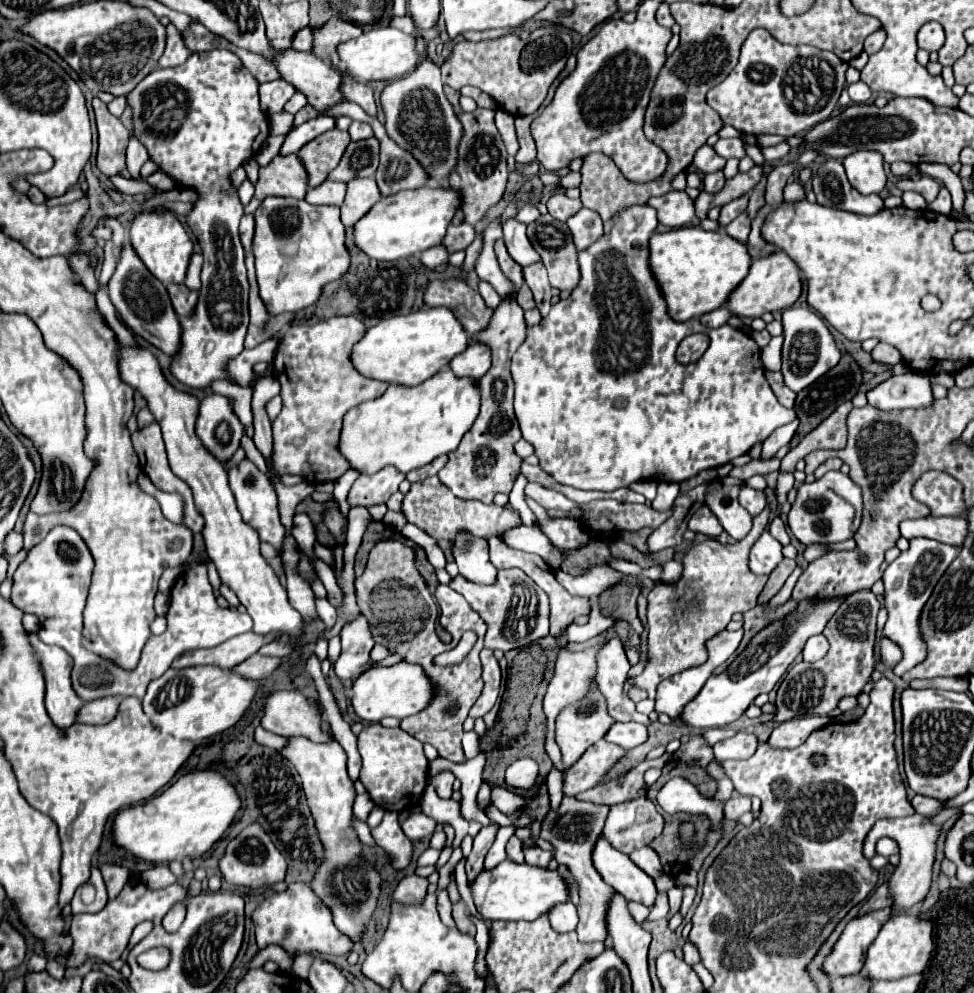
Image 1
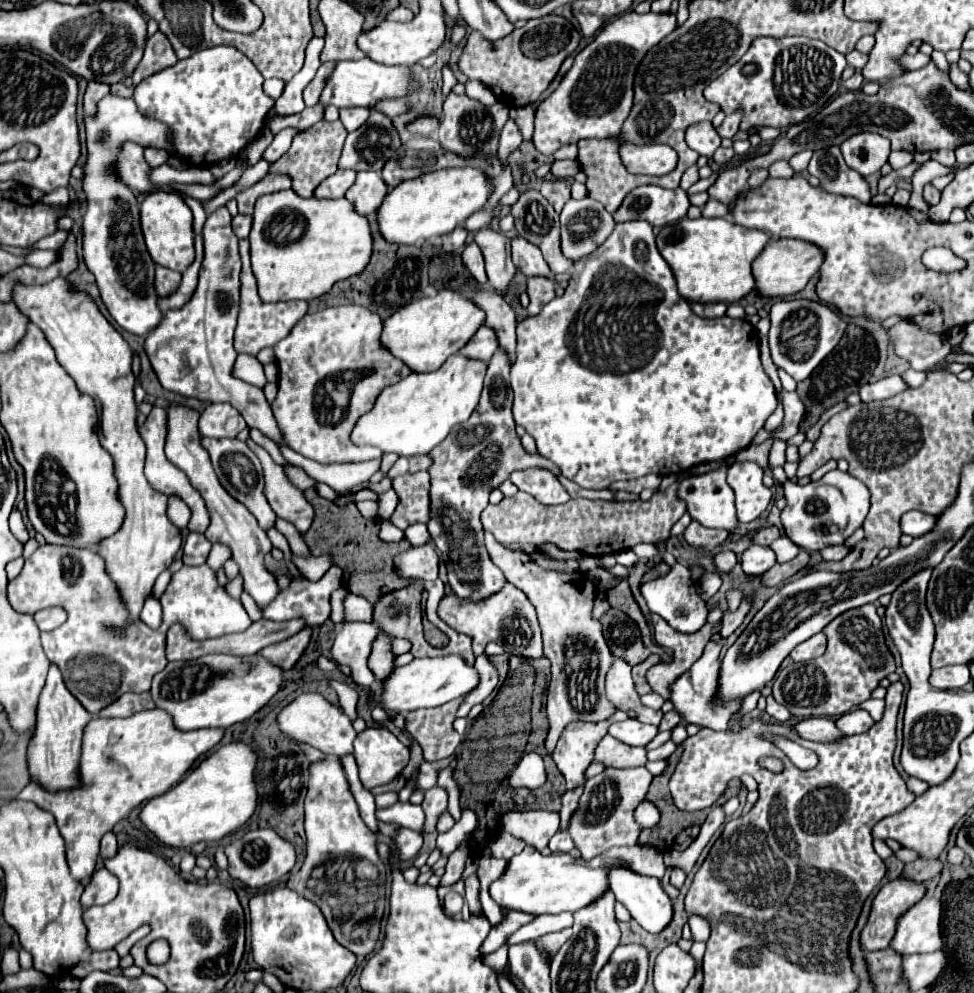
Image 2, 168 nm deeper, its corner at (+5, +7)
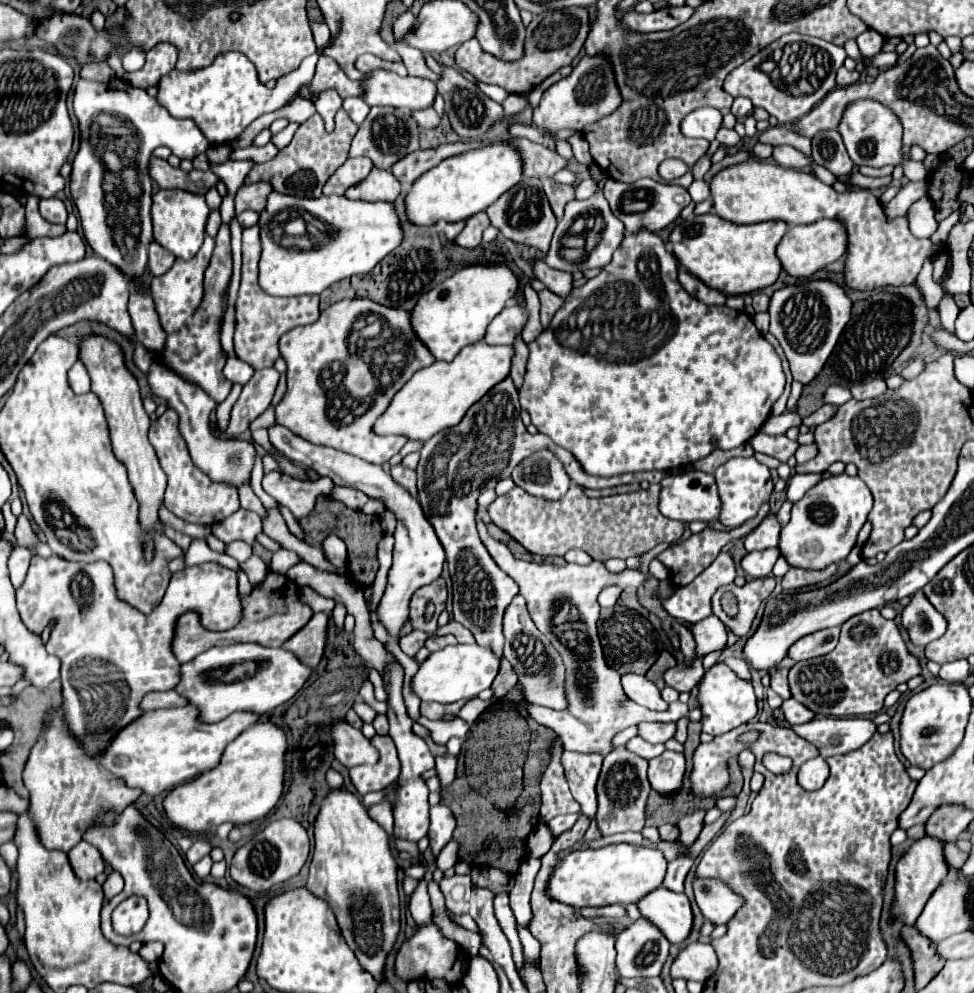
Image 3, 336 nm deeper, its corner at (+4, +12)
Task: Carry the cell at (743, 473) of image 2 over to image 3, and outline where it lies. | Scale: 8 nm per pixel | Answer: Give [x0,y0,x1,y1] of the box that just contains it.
[714,457,774,527]

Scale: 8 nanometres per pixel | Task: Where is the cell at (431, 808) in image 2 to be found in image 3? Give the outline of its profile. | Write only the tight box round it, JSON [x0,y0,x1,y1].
[428,805,454,857]

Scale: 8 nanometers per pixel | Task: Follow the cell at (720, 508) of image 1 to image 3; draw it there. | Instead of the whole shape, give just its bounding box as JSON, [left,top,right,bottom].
[660,471,722,523]

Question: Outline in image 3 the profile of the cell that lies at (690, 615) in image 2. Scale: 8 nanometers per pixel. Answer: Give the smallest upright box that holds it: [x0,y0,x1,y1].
[688,615,726,657]

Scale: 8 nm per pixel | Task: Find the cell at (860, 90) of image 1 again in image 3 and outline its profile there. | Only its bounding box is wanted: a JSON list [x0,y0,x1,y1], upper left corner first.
[836,69,860,87]

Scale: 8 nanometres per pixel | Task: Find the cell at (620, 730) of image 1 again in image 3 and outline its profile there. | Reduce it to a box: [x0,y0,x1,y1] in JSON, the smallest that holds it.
[638,723,676,743]

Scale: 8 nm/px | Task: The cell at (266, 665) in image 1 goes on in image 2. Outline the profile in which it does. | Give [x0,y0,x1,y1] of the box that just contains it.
[261,626,311,670]

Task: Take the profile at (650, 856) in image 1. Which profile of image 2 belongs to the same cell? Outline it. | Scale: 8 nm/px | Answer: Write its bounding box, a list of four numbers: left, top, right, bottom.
[489,846,667,914]

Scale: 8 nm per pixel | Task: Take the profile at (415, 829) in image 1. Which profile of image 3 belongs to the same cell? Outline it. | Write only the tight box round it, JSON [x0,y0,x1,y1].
[368,801,394,835]

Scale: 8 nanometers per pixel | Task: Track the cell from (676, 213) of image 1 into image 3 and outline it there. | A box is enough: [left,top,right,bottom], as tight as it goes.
[604,179,690,233]

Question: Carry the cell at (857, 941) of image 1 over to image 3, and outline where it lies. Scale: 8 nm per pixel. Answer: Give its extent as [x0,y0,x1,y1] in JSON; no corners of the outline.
[890,837,948,925]

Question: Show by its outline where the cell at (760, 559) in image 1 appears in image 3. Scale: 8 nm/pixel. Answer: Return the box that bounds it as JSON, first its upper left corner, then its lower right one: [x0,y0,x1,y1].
[740,549,778,579]

